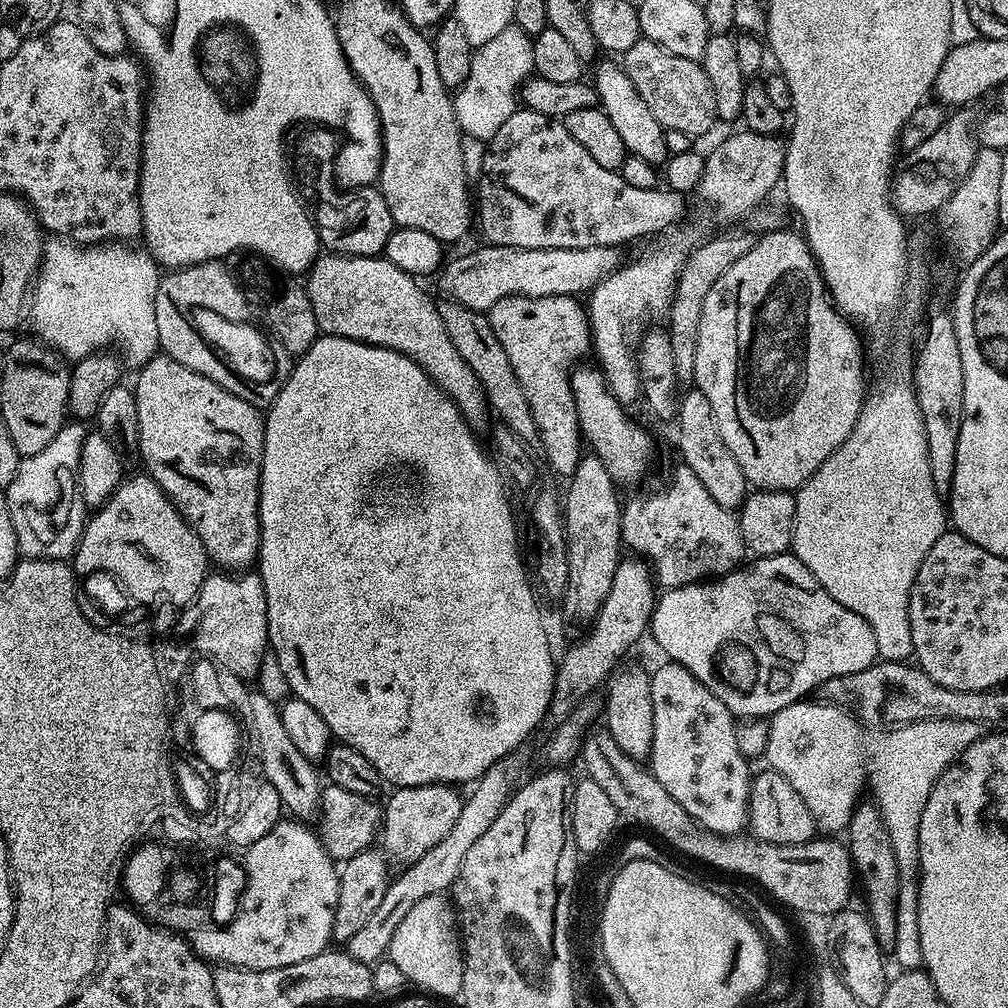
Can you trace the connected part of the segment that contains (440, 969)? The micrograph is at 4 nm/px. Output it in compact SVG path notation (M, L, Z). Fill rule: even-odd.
M441 894L427 896L422 898L422 902L417 902L410 909L410 914L406 914L406 918L402 918L402 922L398 922L398 926L394 930L394 938L390 938L387 959L392 960L394 966L398 966L398 970L402 970L402 974L406 974L409 985L415 986L417 984L420 987L417 989L423 990L433 997L459 997L461 995L462 978L464 977L464 950L456 919L456 909L451 899L447 895Z

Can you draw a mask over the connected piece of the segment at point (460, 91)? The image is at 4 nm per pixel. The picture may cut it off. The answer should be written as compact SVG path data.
M511 24L473 51L470 72L466 80L455 89L452 99L455 121L463 135L487 142L511 114L518 110L517 90L535 71L532 42L533 37L519 26Z

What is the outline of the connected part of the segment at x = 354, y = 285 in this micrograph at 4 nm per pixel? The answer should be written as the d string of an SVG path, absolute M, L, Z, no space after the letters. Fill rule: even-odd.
M320 254L308 269L306 279L308 279L306 291L310 298L310 306L314 309L314 318L323 335L363 340L366 344L377 344L406 354L460 407L460 413L469 424L479 426L487 416L490 416L488 402L484 399L484 389L480 387L474 370L470 370L470 366L462 362L462 354L454 350L454 342L450 342L450 334L446 334L446 326L442 326L437 301L435 299L432 301L424 293L424 288L420 285L423 283L417 277L406 274L406 270L398 270L398 266L384 259L383 255Z

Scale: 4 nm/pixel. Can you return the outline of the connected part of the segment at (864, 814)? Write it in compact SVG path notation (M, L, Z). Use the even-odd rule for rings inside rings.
M857 803L846 829L846 847L852 854L855 869L864 875L864 892L868 902L866 915L872 921L872 929L881 949L890 950L894 946L896 934L896 909L900 903L900 871L894 858L888 828L884 824L884 814L875 803Z

